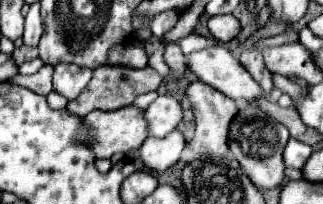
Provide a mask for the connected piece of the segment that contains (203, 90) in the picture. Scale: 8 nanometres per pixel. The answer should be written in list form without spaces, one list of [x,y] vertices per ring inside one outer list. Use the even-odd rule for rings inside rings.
[[[197,80],[191,82],[187,86],[187,98],[191,102],[193,114],[195,114],[195,122],[197,122],[197,130],[193,140],[189,142],[189,148],[197,154],[197,156],[225,156],[229,152],[227,148],[227,130],[229,130],[229,120],[233,120],[233,116],[237,114],[237,106],[231,98],[227,98],[225,94],[221,94],[219,90],[215,90],[213,86]]]

